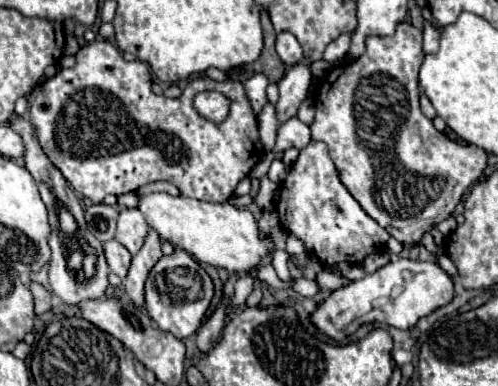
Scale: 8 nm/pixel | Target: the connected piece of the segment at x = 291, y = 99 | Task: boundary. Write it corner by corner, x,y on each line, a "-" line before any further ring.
297,63
287,69
283,79
279,81
279,101
277,101
277,117
279,121
287,121
297,115
299,105
307,97
307,89
311,83
311,69
307,63

